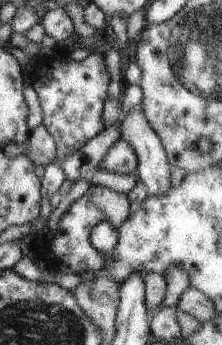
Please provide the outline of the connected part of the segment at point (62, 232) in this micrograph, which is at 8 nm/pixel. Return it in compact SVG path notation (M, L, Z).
M92 184L92 187L80 199L77 199L61 217L57 227L57 235L54 237L53 243L47 243L49 249L45 249L45 255L49 258L58 258L60 263L65 260L68 266L78 274L102 269L106 257L105 254L99 253L91 245L91 231L95 225L103 221L118 231L119 227L128 219L130 207L129 197L124 192Z

